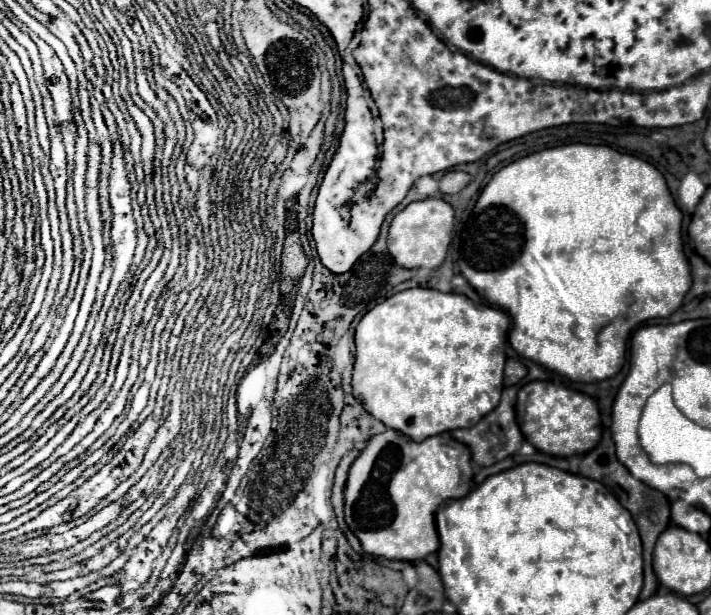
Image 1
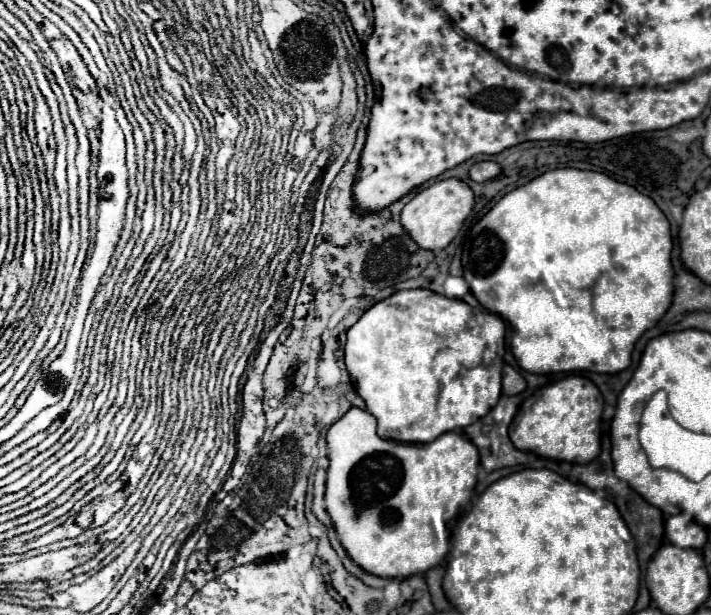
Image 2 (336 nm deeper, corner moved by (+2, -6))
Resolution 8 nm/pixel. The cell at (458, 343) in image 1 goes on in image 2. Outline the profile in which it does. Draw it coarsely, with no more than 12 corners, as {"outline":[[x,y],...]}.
{"outline":[[375,303],[345,365],[381,439],[431,443],[502,393],[501,317]]}

